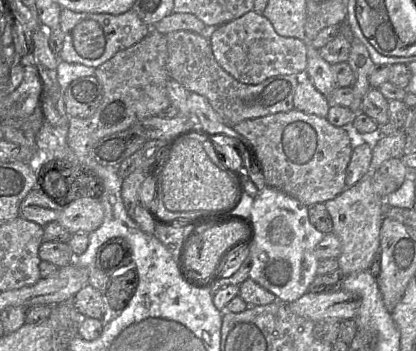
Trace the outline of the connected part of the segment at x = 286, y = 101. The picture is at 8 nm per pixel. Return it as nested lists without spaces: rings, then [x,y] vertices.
[[[178,30],[166,34],[166,40],[167,70],[170,78],[179,82],[188,91],[205,97],[226,125],[233,127],[247,119],[294,109],[294,94],[301,76],[278,75],[260,84],[244,84],[233,78],[217,63],[212,53],[210,40],[200,34]]]

